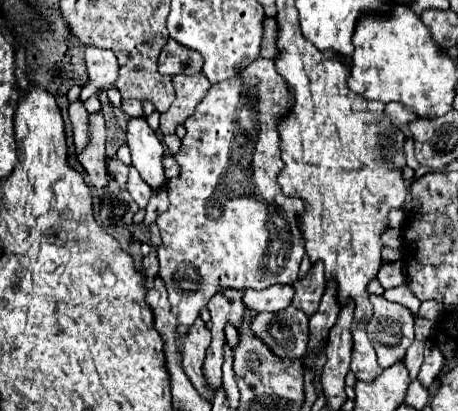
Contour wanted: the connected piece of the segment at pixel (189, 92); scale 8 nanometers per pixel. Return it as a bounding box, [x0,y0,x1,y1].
[159,74,211,134]

